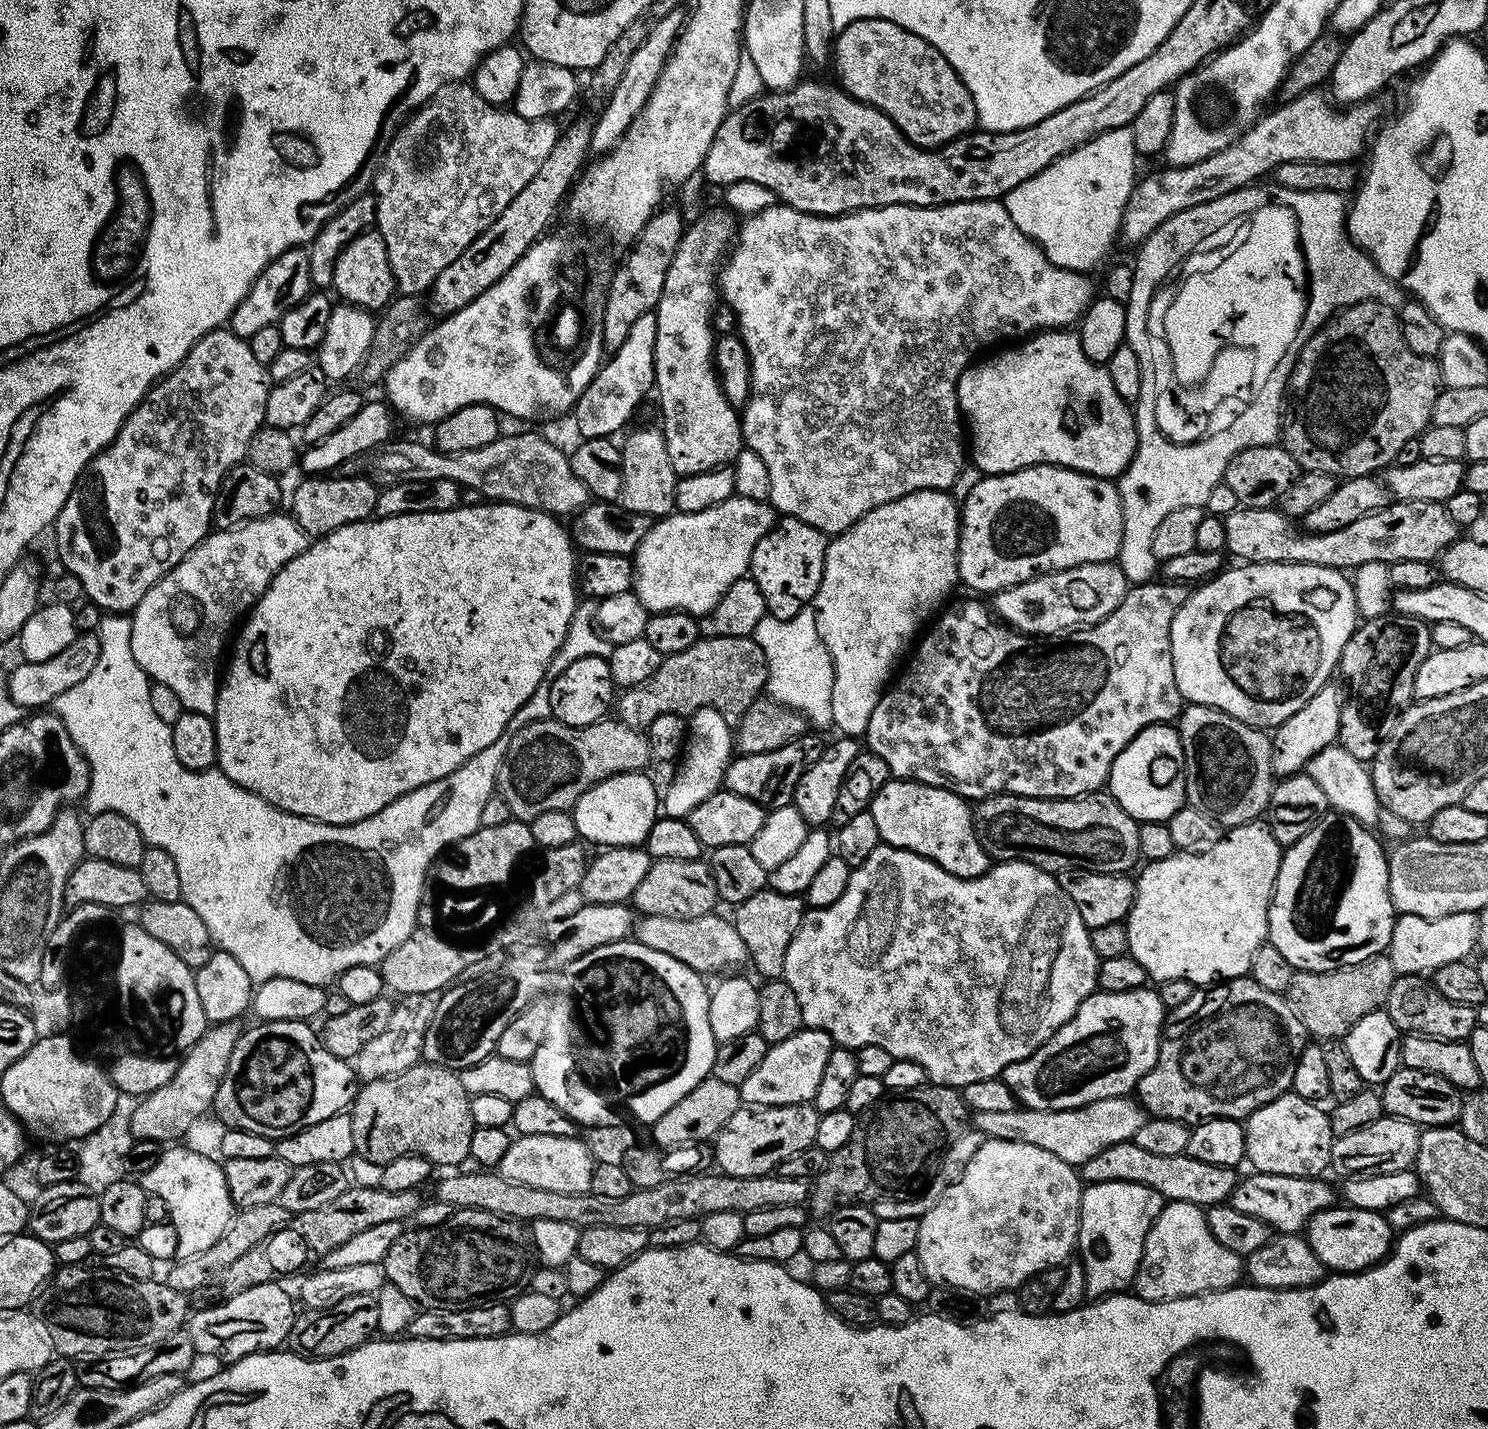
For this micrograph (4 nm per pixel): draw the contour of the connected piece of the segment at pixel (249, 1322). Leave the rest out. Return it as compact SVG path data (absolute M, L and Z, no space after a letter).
M280 1282L250 1286L234 1298L213 1303L213 1308L193 1311L186 1321L186 1331L201 1357L213 1356L220 1362L240 1360L255 1352L271 1352L285 1343L292 1329L294 1311L285 1285Z

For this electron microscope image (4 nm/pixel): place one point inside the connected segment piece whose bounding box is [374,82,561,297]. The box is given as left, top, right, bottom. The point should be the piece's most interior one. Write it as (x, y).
(454, 164)

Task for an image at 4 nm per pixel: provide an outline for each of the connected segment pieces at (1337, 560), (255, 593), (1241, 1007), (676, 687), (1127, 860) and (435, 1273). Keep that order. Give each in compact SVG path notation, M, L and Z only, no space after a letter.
M1396 500L1387 508L1366 514L1342 530L1330 530L1328 534L1306 532L1294 529L1293 521L1284 516L1275 507L1245 508L1239 506L1232 513L1223 516L1226 540L1224 546L1229 557L1237 556L1240 562L1267 562L1270 564L1313 564L1323 568L1353 570L1366 562L1380 562L1386 565L1394 562L1432 562L1447 550L1458 538L1458 529L1454 518L1438 502L1414 502L1413 500Z
M273 514L239 524L236 528L222 528L209 531L198 547L186 554L174 570L170 570L150 590L146 598L138 602L136 609L130 613L132 629L130 630L130 650L134 650L134 662L142 666L152 684L161 684L174 690L184 710L206 714L216 714L216 699L220 689L218 677L222 672L220 655L225 655L230 644L228 631L235 629L242 618L260 600L270 582L298 554L308 549L310 537L298 526L291 515Z
M1238 976L1235 980L1216 982L1211 986L1201 987L1192 995L1190 1002L1185 1002L1183 1006L1171 1009L1165 1015L1164 1031L1160 1034L1158 1058L1152 1069L1136 1084L1134 1096L1148 1116L1174 1118L1185 1122L1199 1122L1201 1120L1213 1120L1214 1118L1230 1118L1231 1120L1243 1121L1254 1110L1266 1106L1266 1102L1274 1102L1274 1098L1278 1098L1282 1093L1291 1089L1294 1066L1308 1043L1310 1043L1308 1032L1302 1026L1302 1022L1298 1022L1298 1014L1294 1014L1294 1010L1281 993L1265 990L1263 986L1258 986L1258 982L1254 982L1248 976Z
M706 636L694 646L682 650L682 654L670 654L661 659L658 670L646 678L646 682L638 682L638 686L625 688L619 693L618 718L626 726L646 730L658 714L678 714L687 717L699 708L713 708L722 714L730 722L738 722L746 710L755 700L761 699L768 682L768 671L766 670L766 654L762 654L762 646L753 640L751 636L739 636L738 638L714 638Z
M1107 791L1090 792L1087 796L1073 796L1071 800L1040 800L1037 796L987 796L984 800L975 801L972 808L972 825L976 831L978 842L983 846L989 857L995 858L997 861L1005 860L1025 860L1034 866L1038 866L1042 870L1058 874L1062 870L1074 870L1081 868L1082 870L1090 870L1091 872L1118 872L1121 874L1131 873L1137 867L1136 860L1141 859L1140 847L1138 846L1138 830L1140 824L1130 814L1126 814L1126 810L1122 810L1120 803L1113 798Z
M461 1208L453 1211L452 1216L446 1218L441 1225L430 1226L429 1228L410 1228L401 1231L401 1234L394 1240L393 1245L387 1250L381 1260L381 1268L384 1270L384 1277L387 1283L397 1286L398 1290L406 1297L414 1301L420 1308L433 1308L434 1310L458 1310L459 1308L477 1308L480 1304L494 1304L497 1302L508 1302L517 1294L529 1287L534 1271L534 1249L529 1229L521 1221L507 1220L498 1214L490 1214L486 1210L470 1210Z

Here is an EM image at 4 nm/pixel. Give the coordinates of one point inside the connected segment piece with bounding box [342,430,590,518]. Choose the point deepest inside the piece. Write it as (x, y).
(525, 469)

